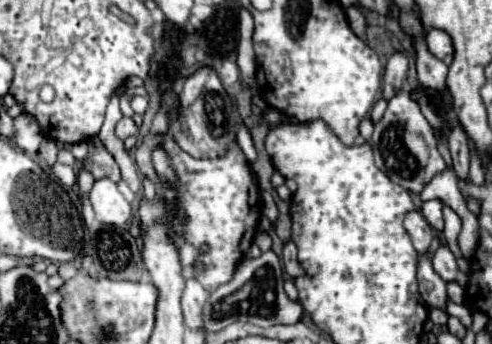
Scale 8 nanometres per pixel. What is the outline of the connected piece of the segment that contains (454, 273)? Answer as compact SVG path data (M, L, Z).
M441 246L435 256L433 256L433 268L435 272L445 280L445 282L457 282L461 288L467 286L469 282L469 276L463 274L459 268L457 268L457 262L455 262L455 256L451 254L451 250L447 246Z

